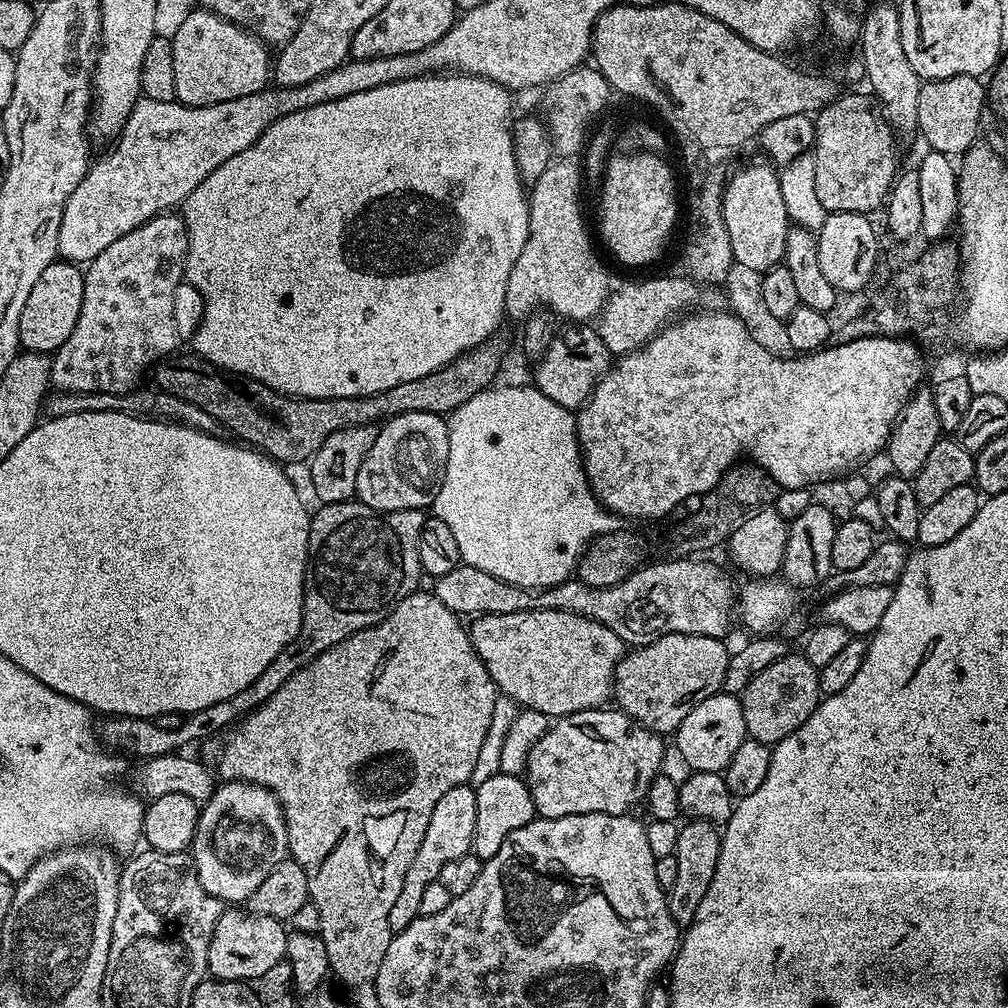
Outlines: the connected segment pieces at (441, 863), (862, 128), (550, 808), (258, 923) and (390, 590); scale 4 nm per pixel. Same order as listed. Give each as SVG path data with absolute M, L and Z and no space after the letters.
M470 783L454 786L454 790L446 790L434 806L434 814L430 814L430 826L426 826L426 835L422 837L422 846L418 846L418 854L414 854L414 862L410 862L410 870L402 882L402 894L398 894L398 902L390 910L390 930L398 933L406 930L410 922L420 915L418 910L422 890L426 886L437 883L447 864L460 860L472 852L474 838L474 818L476 817L476 790Z
M856 92L853 96L841 94L814 116L814 190L818 190L825 213L872 214L876 207L877 211L885 203L892 181L898 175L897 137L884 117L879 100L864 92Z
M608 706L591 708L559 717L534 743L529 752L526 769L526 783L534 798L537 817L566 818L570 814L598 814L605 812L611 816L622 816L636 800L636 791L647 790L650 782L661 775L660 763L664 760L664 744L661 733L651 732L637 724L625 712Z
M225 910L214 926L209 944L207 975L218 980L254 982L266 974L270 966L285 959L290 932L281 921L269 916L257 916L247 910L236 911L240 910Z
M355 499L344 504L326 504L317 509L311 513L308 569L304 575L304 613L295 642L286 645L282 654L266 666L249 688L234 694L234 698L226 702L214 702L214 706L206 706L206 710L185 715L174 730L159 728L155 719L143 720L133 716L105 719L105 724L99 725L98 740L109 753L140 756L141 761L146 761L153 756L179 753L195 740L200 742L220 734L216 732L223 728L231 729L248 713L266 703L280 689L282 682L318 658L318 654L382 622L398 602L421 587L418 538L426 519L421 509L380 512Z

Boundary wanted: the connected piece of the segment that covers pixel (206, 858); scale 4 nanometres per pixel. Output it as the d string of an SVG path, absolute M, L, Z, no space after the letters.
M230 780L221 783L221 785L221 788L219 785L219 787L213 791L212 796L208 800L203 801L196 833L192 839L190 855L192 857L193 866L196 868L198 882L201 883L203 890L206 890L207 894L212 895L214 898L223 901L225 905L236 906L239 905L236 904L239 900L240 903L247 901L248 896L254 894L254 890L258 890L258 886L262 886L262 882L266 882L268 875L289 855L288 835L286 834L286 822L282 814L282 806L276 801L274 794L269 791L268 788L263 788L257 784L247 784L244 780Z

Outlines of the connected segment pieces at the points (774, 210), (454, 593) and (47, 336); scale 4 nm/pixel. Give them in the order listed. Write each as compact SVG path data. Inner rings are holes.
M771 163L752 164L726 180L722 214L735 263L761 274L783 265L790 221L782 198L780 177Z
M671 559L660 560L657 564L645 563L613 588L586 586L579 578L571 578L563 584L554 585L553 588L541 588L535 594L527 588L519 588L510 582L500 581L492 574L462 562L457 568L450 570L450 574L435 577L434 595L438 598L438 602L442 602L442 606L446 606L461 618L475 618L486 614L518 614L531 608L553 608L559 612L573 612L614 630L614 634L618 634L618 638L622 638L628 646L649 644L666 634L727 637L728 623L734 620L734 584L732 588L723 570L708 560Z
M57 262L46 266L38 277L34 290L30 290L30 298L26 298L26 307L22 309L22 318L18 322L20 347L26 352L42 352L55 354L70 338L74 331L74 322L78 322L78 314L82 310L82 294L84 293L84 273L71 262Z

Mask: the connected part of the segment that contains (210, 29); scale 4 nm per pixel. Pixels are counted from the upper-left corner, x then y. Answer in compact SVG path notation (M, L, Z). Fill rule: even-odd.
M193 10L178 32L171 37L174 50L174 90L176 100L190 106L210 106L218 102L230 102L230 98L242 98L246 94L263 92L270 84L269 45L255 31L230 22L207 10Z

